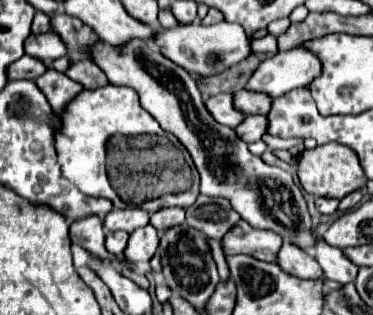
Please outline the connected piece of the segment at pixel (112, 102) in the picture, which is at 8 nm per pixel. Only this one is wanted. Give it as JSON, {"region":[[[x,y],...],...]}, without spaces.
{"region":[[[106,85],[98,87],[94,91],[84,89],[66,105],[62,111],[62,127],[54,133],[54,147],[58,153],[58,165],[62,177],[70,179],[84,195],[90,197],[104,197],[114,203],[114,207],[124,207],[126,203],[120,203],[120,199],[114,197],[114,189],[106,177],[104,171],[104,155],[106,155],[106,141],[112,135],[142,135],[142,133],[154,133],[164,135],[158,121],[146,113],[138,101],[138,93],[130,87],[118,87],[118,85]]]}

